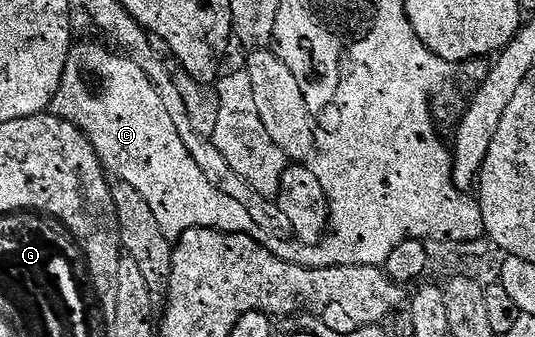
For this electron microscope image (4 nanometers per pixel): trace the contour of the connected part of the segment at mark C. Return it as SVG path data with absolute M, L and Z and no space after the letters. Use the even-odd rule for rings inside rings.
M75 43L66 59L62 84L54 95L53 111L86 133L103 165L110 170L115 168L120 174L118 176L131 184L146 206L157 212L156 221L161 222L166 236L179 238L193 228L214 228L217 232L240 232L243 236L254 236L256 225L252 216L237 211L234 202L218 194L195 168L195 164L187 159L175 135L172 118L168 110L163 109L159 95L148 82L144 70L140 70L134 60L114 52L109 52L102 44Z

